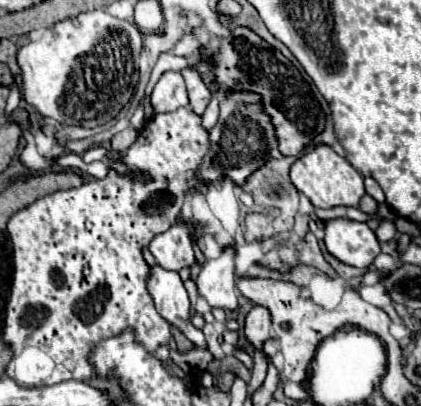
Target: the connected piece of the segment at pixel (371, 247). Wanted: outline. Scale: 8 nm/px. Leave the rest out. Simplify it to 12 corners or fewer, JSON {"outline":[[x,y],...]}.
{"outline":[[326,221],[328,253],[366,269],[380,255],[368,223]]}

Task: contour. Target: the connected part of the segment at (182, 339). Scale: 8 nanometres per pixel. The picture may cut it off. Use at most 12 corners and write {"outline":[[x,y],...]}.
{"outline":[[171,326],[171,333],[179,352],[187,352],[193,344],[181,333]]}

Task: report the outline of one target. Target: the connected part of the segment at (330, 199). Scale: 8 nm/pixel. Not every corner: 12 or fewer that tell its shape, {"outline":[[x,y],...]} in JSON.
{"outline":[[326,145],[300,155],[290,179],[314,207],[358,207],[362,175]]}

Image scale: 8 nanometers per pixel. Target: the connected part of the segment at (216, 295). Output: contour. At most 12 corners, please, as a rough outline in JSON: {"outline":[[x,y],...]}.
{"outline":[[236,249],[206,261],[196,287],[210,307],[236,309]]}

